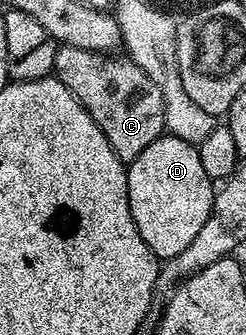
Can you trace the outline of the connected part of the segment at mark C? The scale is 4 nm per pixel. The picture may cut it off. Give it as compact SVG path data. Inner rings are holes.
M76 46L59 47L54 59L53 75L88 110L100 126L112 150L124 162L135 160L152 142L166 132L164 98L160 86L128 58L117 60L117 55L93 52Z

